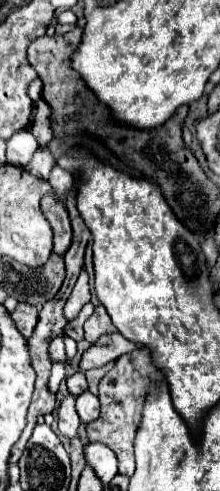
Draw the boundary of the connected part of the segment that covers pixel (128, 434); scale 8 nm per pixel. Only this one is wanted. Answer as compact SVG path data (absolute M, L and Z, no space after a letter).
M134 349L132 353L122 355L114 369L108 371L104 375L104 379L100 381L100 417L92 423L88 423L88 437L90 441L96 443L104 443L108 445L116 457L118 457L118 473L120 475L132 475L134 473L134 437L138 433L138 425L140 425L140 415L142 415L142 405L146 401L146 391L150 385L158 385L160 381L164 381L162 371L158 371L152 361L150 361L150 353L148 349Z

